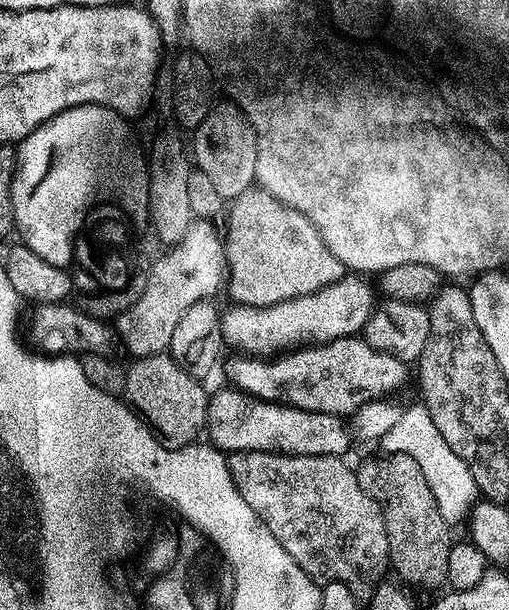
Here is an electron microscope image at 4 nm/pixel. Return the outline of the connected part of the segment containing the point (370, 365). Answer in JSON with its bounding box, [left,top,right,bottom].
[227,337,408,417]

